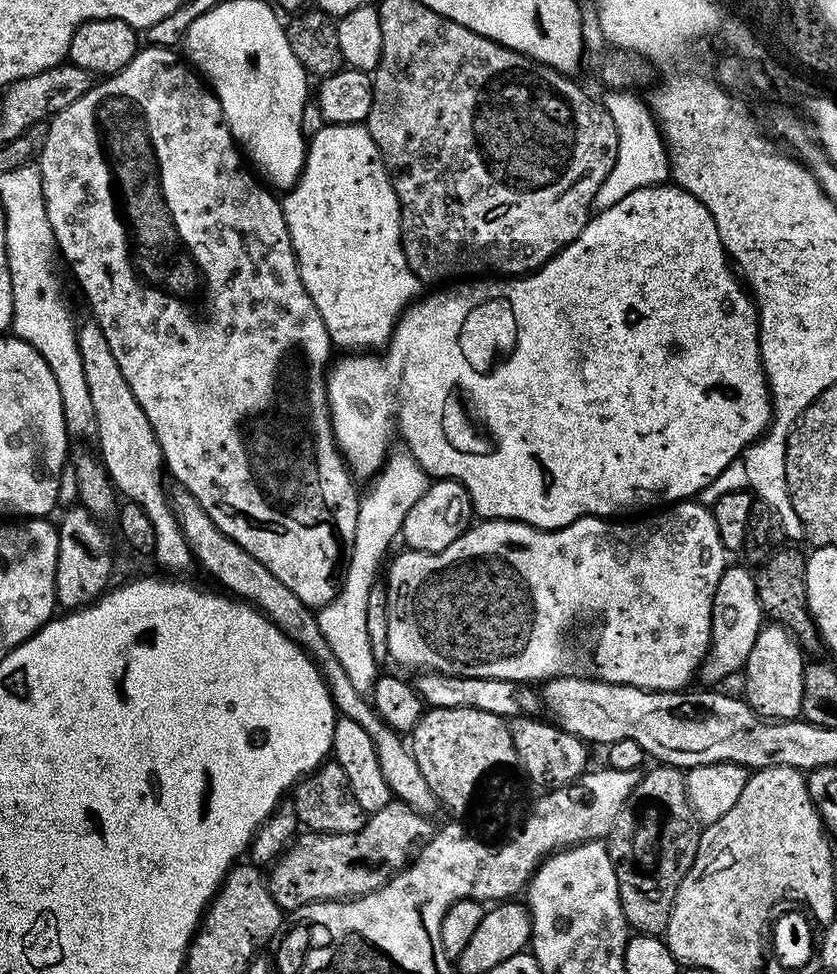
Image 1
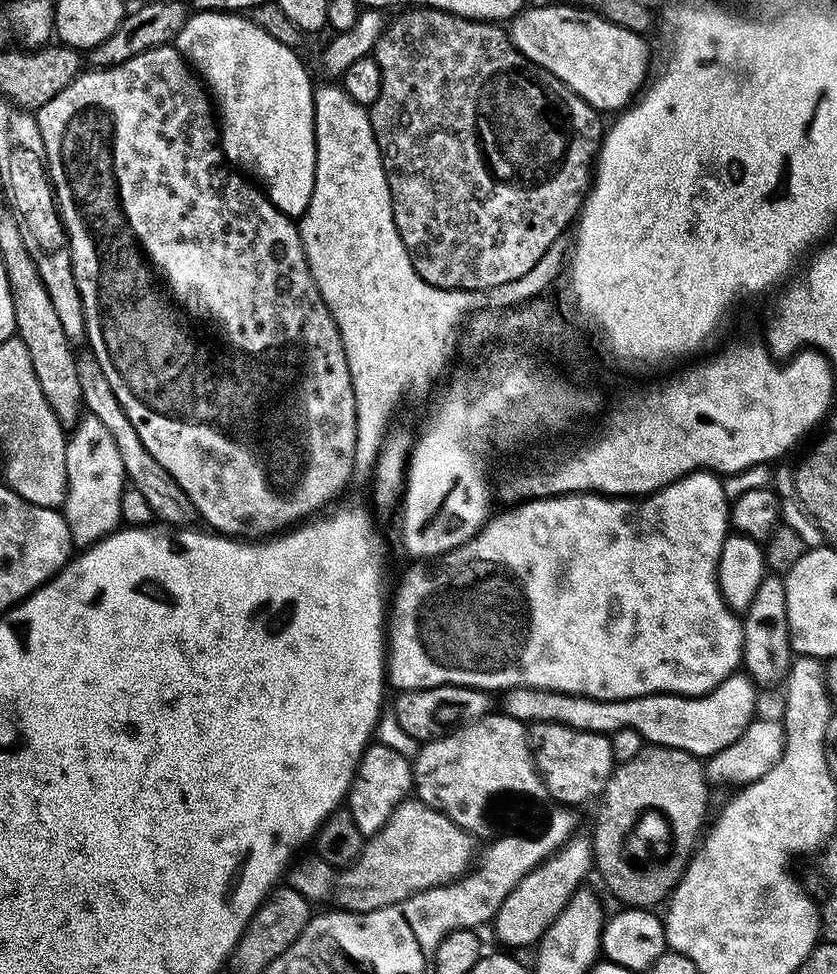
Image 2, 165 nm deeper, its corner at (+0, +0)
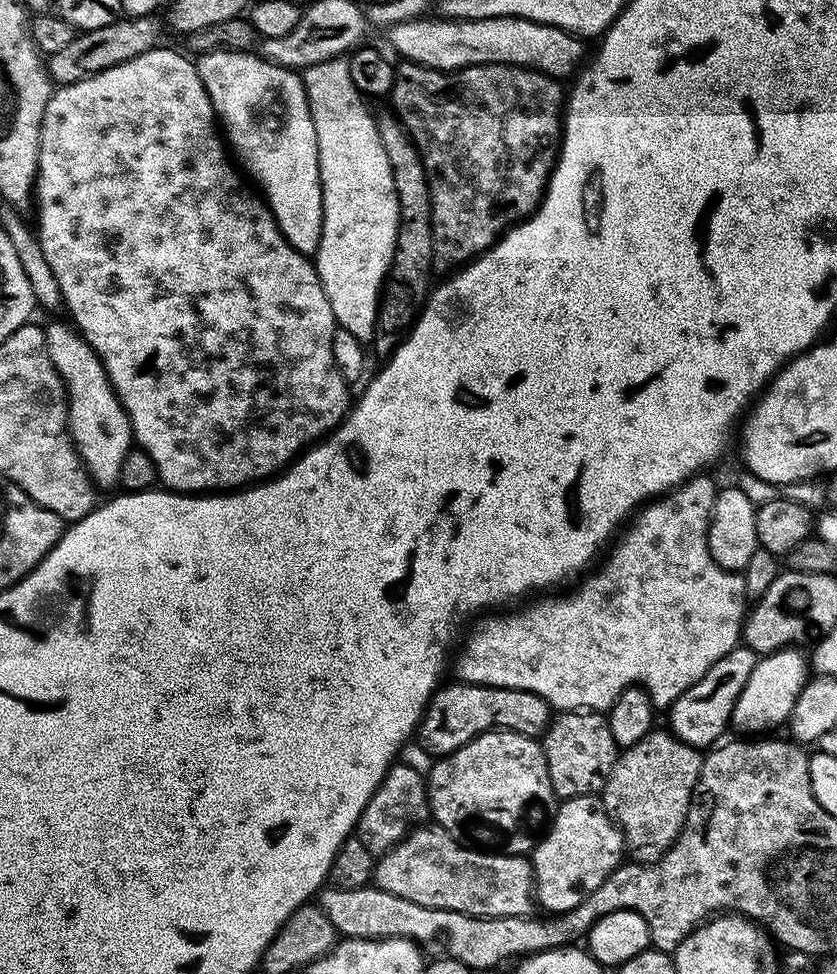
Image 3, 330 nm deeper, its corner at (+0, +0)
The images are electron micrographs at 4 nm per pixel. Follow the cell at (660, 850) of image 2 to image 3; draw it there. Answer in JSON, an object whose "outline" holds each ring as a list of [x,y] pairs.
{"outline":[[[654,730],[650,734],[646,734],[646,738],[642,738],[642,742],[634,742],[634,746],[623,749],[617,755],[614,766],[610,770],[610,774],[606,778],[604,783],[604,791],[602,793],[602,799],[604,802],[604,811],[608,813],[612,818],[613,824],[619,828],[620,833],[624,835],[624,847],[627,855],[631,857],[633,861],[642,864],[653,864],[654,861],[660,860],[670,850],[670,846],[680,837],[680,831],[684,828],[684,823],[688,817],[688,809],[692,807],[692,802],[696,796],[696,783],[700,781],[700,766],[702,763],[702,756],[697,749],[692,745],[687,744],[684,740],[679,740],[671,730]]]}

